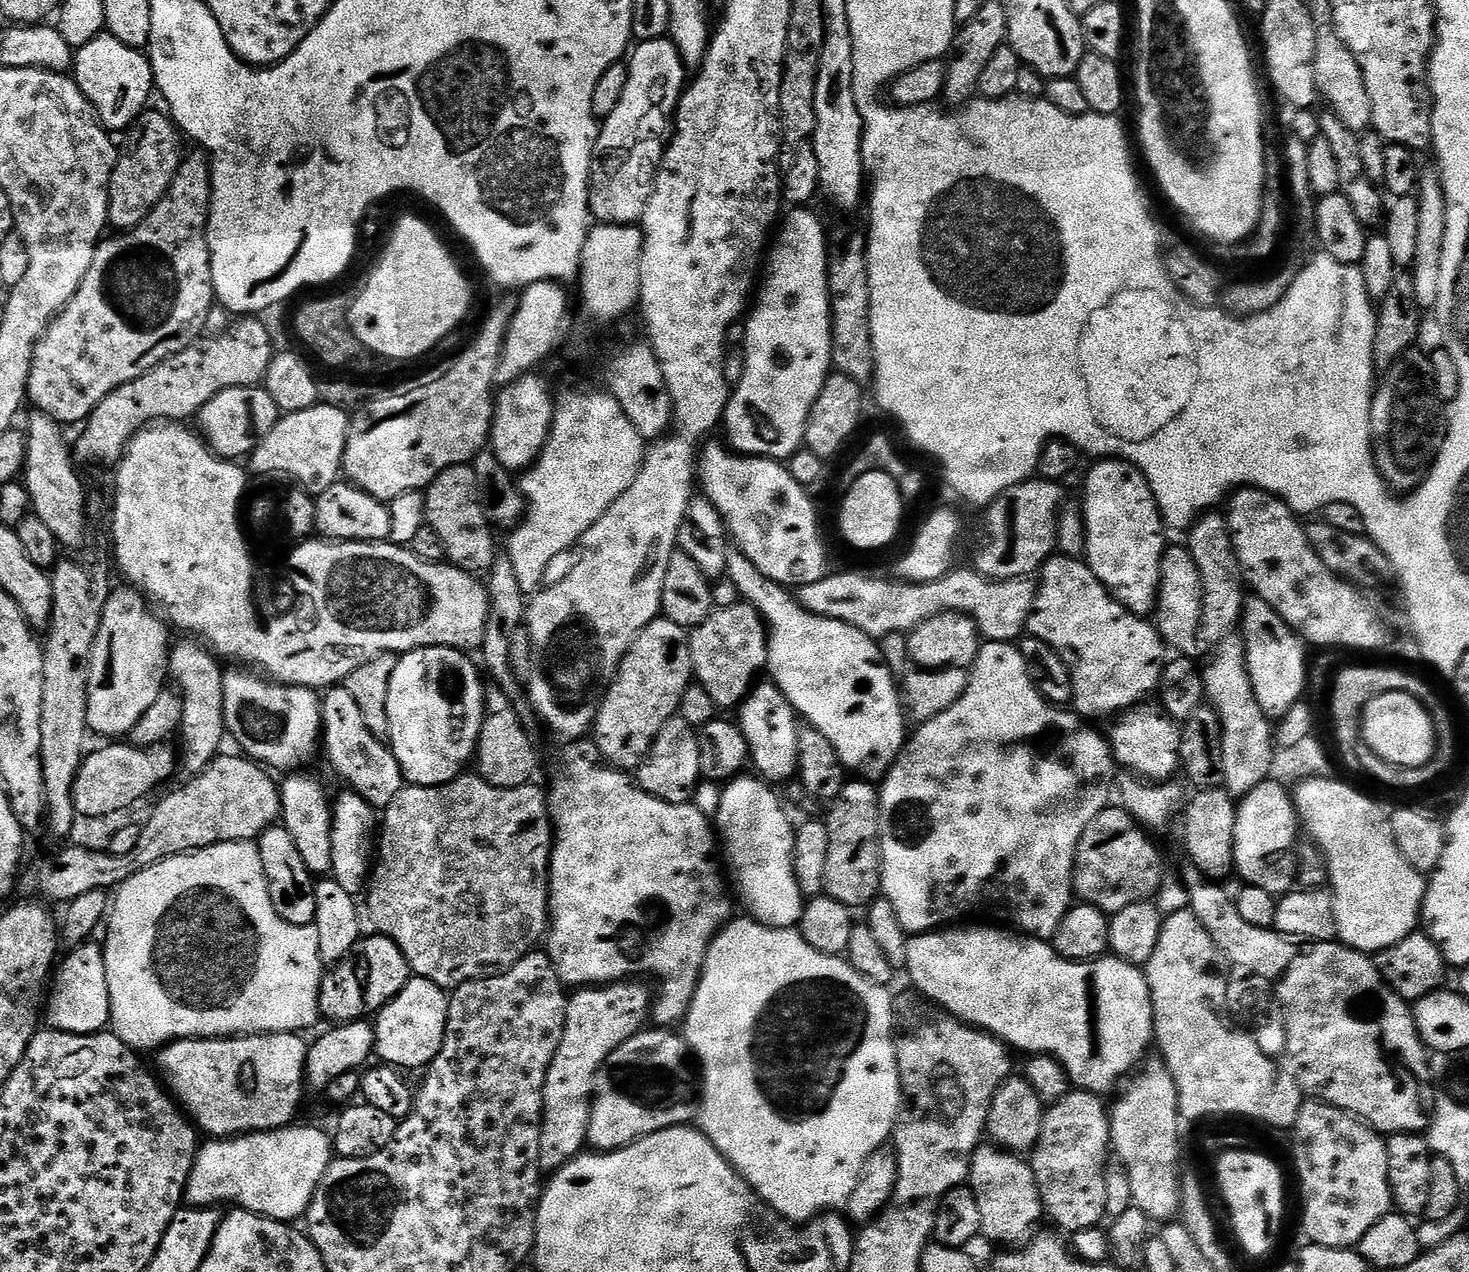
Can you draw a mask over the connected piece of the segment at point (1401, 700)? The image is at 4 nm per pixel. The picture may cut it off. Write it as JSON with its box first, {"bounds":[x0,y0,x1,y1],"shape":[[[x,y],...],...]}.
{"bounds":[1360,692,1438,768],"shape":[[[1384,692],[1364,707],[1360,722],[1362,744],[1379,760],[1398,768],[1421,768],[1430,763],[1438,752],[1436,728],[1430,714],[1416,699],[1405,692]]]}

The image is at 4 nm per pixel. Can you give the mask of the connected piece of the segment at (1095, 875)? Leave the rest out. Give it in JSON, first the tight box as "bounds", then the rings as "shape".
{"bounds":[1072,806,1166,914],"shape":[[[1123,806],[1103,808],[1096,815],[1094,822],[1086,826],[1076,851],[1076,868],[1072,872],[1072,886],[1075,895],[1085,904],[1093,904],[1105,914],[1115,914],[1126,910],[1126,906],[1148,902],[1155,897],[1160,883],[1166,875],[1164,864],[1160,861],[1160,852],[1148,841],[1149,833]]]}

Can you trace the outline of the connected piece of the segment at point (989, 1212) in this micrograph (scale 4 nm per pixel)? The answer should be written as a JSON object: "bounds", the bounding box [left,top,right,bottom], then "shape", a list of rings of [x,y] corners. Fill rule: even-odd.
{"bounds":[967,1142,1045,1246],"shape":[[[984,1142],[972,1153],[967,1183],[974,1198],[978,1198],[978,1210],[982,1213],[981,1233],[996,1244],[1004,1244],[1000,1246],[1012,1246],[1023,1241],[1037,1227],[1035,1224],[1040,1216],[1042,1220],[1045,1215],[1031,1163],[999,1146]]]}

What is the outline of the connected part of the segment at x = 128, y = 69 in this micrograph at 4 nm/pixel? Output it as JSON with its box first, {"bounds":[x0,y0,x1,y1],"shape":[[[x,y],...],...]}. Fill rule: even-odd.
{"bounds":[74,34,154,134],"shape":[[[107,34],[75,49],[74,79],[82,94],[94,106],[100,123],[112,134],[131,124],[133,127],[149,107],[148,99],[154,96],[152,67],[147,55],[141,49],[126,46],[126,42],[118,42],[118,38]]]}

